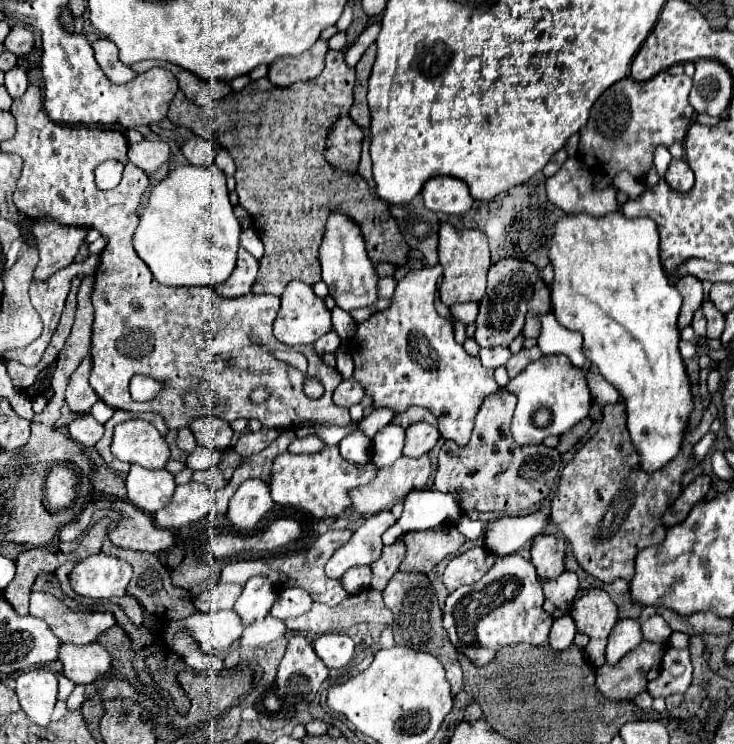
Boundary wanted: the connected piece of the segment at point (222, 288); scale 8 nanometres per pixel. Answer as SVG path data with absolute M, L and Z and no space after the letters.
M240 248L240 256L238 256L238 262L236 262L232 276L228 278L226 284L218 284L214 290L224 298L246 296L246 294L252 292L258 268L260 268L258 260L248 250Z

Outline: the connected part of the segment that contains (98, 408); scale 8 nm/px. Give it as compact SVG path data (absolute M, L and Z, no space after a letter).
M98 400L98 402L90 408L90 414L92 414L100 424L106 424L106 422L110 420L110 416L114 414L114 410L112 410L112 408L108 408L102 400Z

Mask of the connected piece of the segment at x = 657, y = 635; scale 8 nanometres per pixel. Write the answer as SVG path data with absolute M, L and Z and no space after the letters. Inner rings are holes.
M660 614L650 616L642 624L642 636L644 636L644 640L650 640L650 642L666 642L670 638L670 634L672 634L672 628L668 626L668 622Z

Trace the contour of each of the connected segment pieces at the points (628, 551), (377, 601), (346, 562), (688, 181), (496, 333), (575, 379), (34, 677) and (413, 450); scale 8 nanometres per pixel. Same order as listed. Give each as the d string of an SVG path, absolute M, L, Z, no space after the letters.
M616 402L602 410L604 418L598 432L562 470L550 512L556 528L570 542L578 564L590 576L602 582L614 582L616 578L630 582L634 578L636 554L648 546L658 546L664 542L666 528L662 524L662 516L676 496L680 496L680 482L688 468L692 446L710 430L716 414L718 410L712 402L706 408L700 426L690 430L684 438L684 448L680 450L682 454L668 464L668 468L648 476L640 464L636 464L636 454L632 452L632 444L628 444L628 430L624 428L624 404Z
M366 588L364 592L358 592L356 596L352 596L352 600L346 600L344 604L338 604L336 608L324 606L314 602L312 608L298 616L298 618L290 618L286 622L286 628L292 632L300 632L300 634L330 634L330 632L344 632L354 624L360 622L374 622L374 624L392 624L394 616L392 612L386 608L386 604L382 602L382 594L374 588Z
M382 510L376 516L366 518L366 522L354 530L352 538L340 546L326 564L328 578L342 578L350 566L368 566L382 552L382 534L396 522L390 510Z
M672 160L666 172L666 182L678 192L688 192L694 184L694 172L686 160Z
M504 258L490 266L488 288L480 300L480 314L476 318L474 340L480 346L510 346L510 342L522 332L528 302L534 294L534 284L540 280L540 272L532 262L518 258Z
M542 356L528 364L524 372L512 378L506 388L516 394L518 404L512 416L510 432L516 444L540 444L546 436L562 436L588 416L590 392L586 372L576 368L566 356Z
M46 668L22 672L16 678L16 694L22 710L34 724L46 726L56 706L56 674Z
M424 422L412 424L412 426L406 430L404 456L408 456L408 458L420 458L422 454L430 452L430 450L436 446L438 438L440 438L438 430L432 428L430 424L424 424Z

